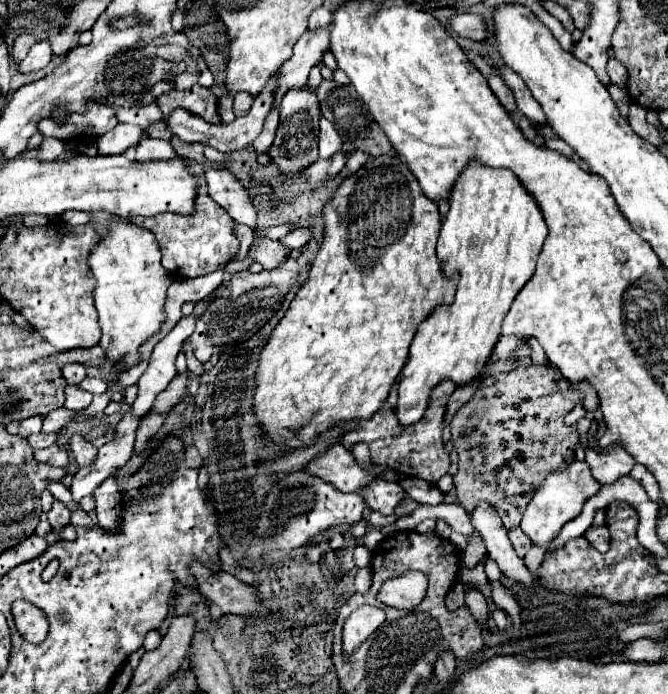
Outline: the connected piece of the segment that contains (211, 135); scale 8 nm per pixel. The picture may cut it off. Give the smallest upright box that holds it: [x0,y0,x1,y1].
[165,77,275,153]

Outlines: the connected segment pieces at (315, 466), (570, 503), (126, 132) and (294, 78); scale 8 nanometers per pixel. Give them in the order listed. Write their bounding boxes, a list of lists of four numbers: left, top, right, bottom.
[[307,441,379,493],[521,459,601,547],[99,123,145,155],[273,27,329,109]]

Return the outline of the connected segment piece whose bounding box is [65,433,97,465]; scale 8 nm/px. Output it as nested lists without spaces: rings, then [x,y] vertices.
[[[75,433],[75,435],[71,437],[71,441],[67,443],[65,449],[75,457],[75,461],[77,461],[79,465],[91,463],[91,461],[95,459],[95,453],[97,453],[97,447],[93,447],[91,443],[87,443],[79,433]]]

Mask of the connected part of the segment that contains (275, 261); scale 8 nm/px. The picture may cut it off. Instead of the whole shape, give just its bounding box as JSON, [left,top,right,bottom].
[249,235,289,269]

